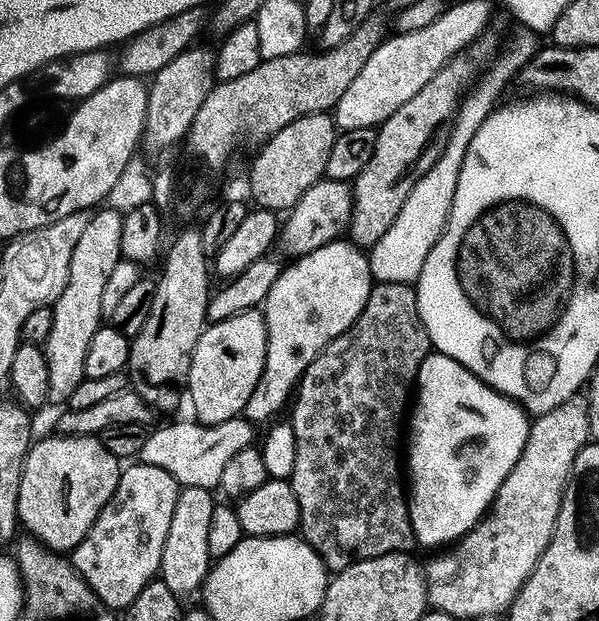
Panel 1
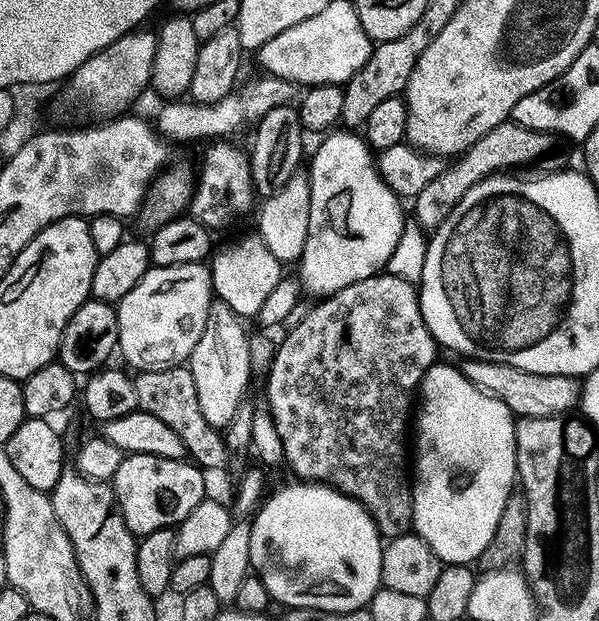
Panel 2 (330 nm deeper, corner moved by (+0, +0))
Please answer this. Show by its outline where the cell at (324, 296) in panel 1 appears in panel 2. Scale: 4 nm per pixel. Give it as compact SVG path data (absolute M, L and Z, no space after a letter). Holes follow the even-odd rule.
M329 131L321 139L325 140L317 146L312 165L306 169L307 178L312 183L310 226L306 246L298 261L298 283L307 295L309 292L315 298L332 296L354 282L362 282L362 278L377 275L387 265L390 254L394 254L394 246L398 246L398 238L406 223L404 212L400 209L401 197L390 190L388 183L376 171L374 152L368 147L368 141L355 131L340 131Z

